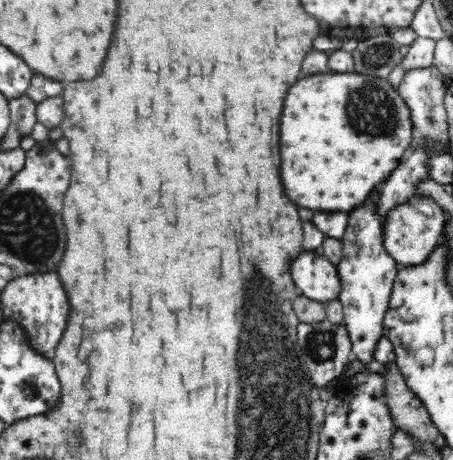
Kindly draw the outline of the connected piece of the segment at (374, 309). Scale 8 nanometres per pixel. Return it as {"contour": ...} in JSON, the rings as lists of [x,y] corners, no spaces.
{"contour":[[[368,196],[368,200],[362,206],[356,206],[348,214],[350,220],[341,238],[342,259],[336,266],[340,279],[338,299],[343,306],[343,323],[348,329],[353,344],[351,352],[353,357],[357,357],[366,364],[372,360],[372,354],[376,348],[374,344],[383,337],[382,322],[400,269],[383,245],[383,222],[376,210],[378,208],[374,204],[374,198]]]}

